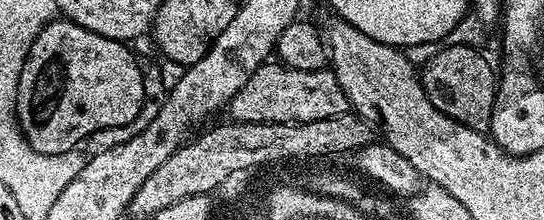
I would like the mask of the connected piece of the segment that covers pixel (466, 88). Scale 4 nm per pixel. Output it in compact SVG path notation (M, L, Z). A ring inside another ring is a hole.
M444 46L444 51L439 51L435 55L435 59L431 59L427 63L427 68L422 68L421 78L423 80L423 88L429 97L429 101L433 101L433 105L441 113L445 113L449 117L453 117L459 123L469 124L474 131L486 132L491 126L491 110L495 108L495 89L497 86L496 72L491 72L491 63L485 56L473 47L460 46Z

